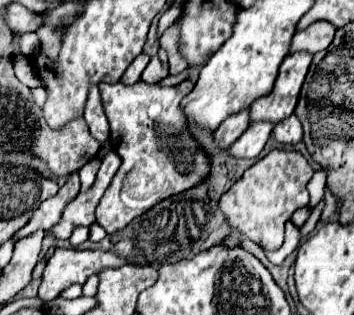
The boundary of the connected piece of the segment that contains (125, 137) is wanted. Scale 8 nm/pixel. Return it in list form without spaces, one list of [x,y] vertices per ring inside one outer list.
[[[190,79],[176,87],[148,85],[144,81],[134,85],[100,83],[98,87],[110,121],[110,145],[122,157],[122,165],[98,203],[96,221],[106,233],[114,233],[162,199],[198,185],[208,175],[210,163],[206,163],[206,153],[192,139],[180,113],[184,93],[192,89]]]

